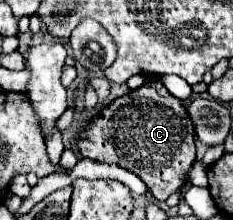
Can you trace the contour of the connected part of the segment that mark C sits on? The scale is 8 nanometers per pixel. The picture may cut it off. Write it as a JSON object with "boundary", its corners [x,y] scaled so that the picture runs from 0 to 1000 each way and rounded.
{"boundary":[[[674,355],[494,445],[365,573],[322,645],[365,718],[511,745],[588,791],[674,909],[717,909],[734,882],[768,873],[837,736],[837,582],[811,509],[785,464],[708,418],[708,391]]]}

